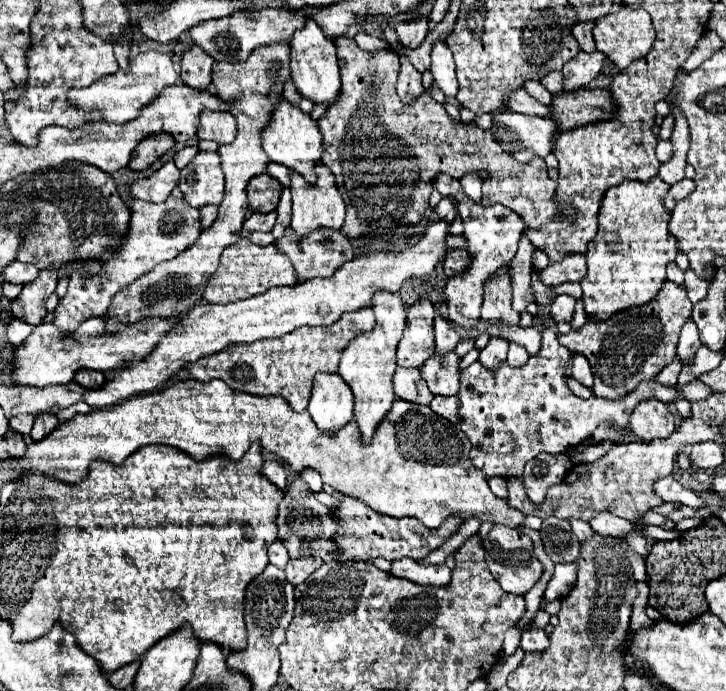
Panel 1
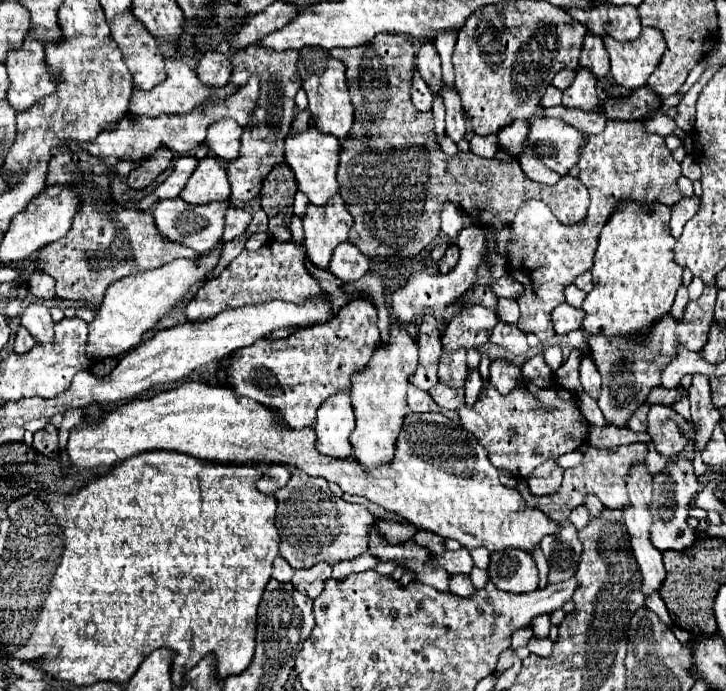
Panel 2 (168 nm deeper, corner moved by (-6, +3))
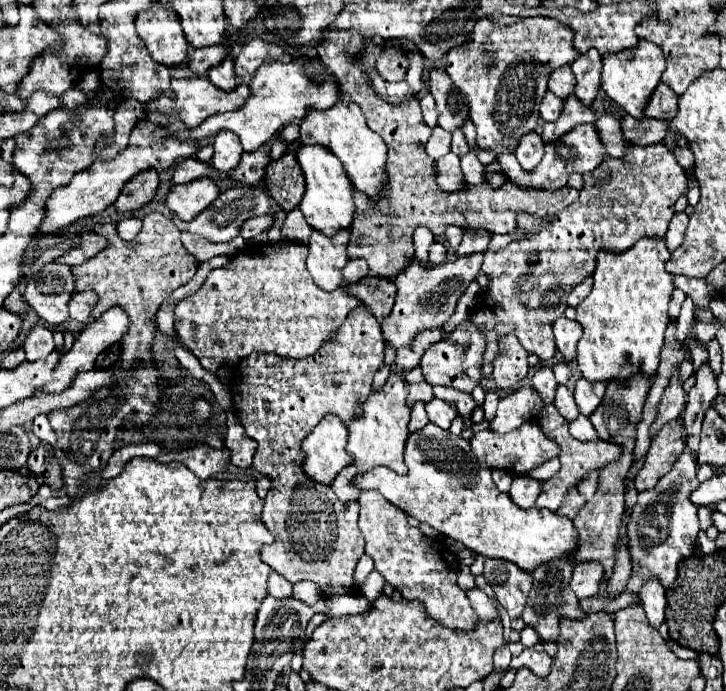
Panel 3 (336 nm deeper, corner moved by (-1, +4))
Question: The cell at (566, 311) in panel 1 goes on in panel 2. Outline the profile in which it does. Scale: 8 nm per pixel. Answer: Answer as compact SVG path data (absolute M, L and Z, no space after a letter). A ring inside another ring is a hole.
M566 301L560 303L554 311L552 311L552 323L554 323L554 331L556 333L568 333L574 329L580 329L584 319L584 309L572 307Z

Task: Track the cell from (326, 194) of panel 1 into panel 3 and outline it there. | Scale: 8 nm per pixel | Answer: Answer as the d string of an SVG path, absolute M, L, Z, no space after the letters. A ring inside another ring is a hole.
M313 230L311 234L311 244L309 244L309 256L307 256L307 270L311 272L315 284L327 292L337 290L339 286L343 286L343 274L341 270L345 268L349 256L347 256L347 244L349 244L349 232L341 230L337 236L327 238L323 234L319 234L317 230Z

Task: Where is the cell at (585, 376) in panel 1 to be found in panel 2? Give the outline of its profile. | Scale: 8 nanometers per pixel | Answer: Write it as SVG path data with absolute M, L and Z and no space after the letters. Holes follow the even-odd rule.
M586 355L582 359L582 365L580 365L580 381L582 381L582 387L584 391L592 397L592 399L598 399L600 395L600 373L596 371L596 365L592 361L590 355Z

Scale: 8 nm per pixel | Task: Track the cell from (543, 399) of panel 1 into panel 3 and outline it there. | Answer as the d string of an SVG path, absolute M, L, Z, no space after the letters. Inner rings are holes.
M529 420L525 424L521 424L517 430L509 432L509 434L495 434L493 430L481 430L479 434L475 434L475 438L471 440L471 450L475 454L475 458L479 460L479 464L495 470L505 470L511 476L523 476L529 474L533 468L537 468L539 464L547 462L549 458L559 456L559 446L551 440L545 438L543 430L539 428L539 424L535 420Z

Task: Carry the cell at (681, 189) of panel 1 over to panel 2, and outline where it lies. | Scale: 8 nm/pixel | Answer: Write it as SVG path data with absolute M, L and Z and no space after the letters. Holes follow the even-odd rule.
M682 197L676 205L672 205L672 219L670 219L670 229L674 237L680 237L684 223L698 211L698 197Z

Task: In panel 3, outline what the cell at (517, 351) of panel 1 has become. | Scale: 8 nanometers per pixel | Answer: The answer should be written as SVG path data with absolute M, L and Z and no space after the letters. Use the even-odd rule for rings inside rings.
M541 366L541 368L537 368L537 372L535 372L535 376L533 376L533 388L539 392L539 396L543 398L545 404L553 402L557 382L555 382L555 378L553 378L553 370L551 370L549 366Z

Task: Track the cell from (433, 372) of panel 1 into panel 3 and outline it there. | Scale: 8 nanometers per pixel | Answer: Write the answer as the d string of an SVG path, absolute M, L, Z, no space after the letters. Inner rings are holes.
M433 398L425 408L427 408L427 414L429 414L429 420L433 424L437 424L439 428L445 428L445 430L449 430L451 422L457 416L457 410L453 406L449 406L447 402L437 400L437 398Z

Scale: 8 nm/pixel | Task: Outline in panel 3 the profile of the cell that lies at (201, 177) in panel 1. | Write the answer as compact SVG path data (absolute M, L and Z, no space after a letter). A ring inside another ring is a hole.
M199 178L189 184L171 186L165 204L179 220L187 222L193 220L199 212L203 212L217 196L219 196L217 184L211 178Z

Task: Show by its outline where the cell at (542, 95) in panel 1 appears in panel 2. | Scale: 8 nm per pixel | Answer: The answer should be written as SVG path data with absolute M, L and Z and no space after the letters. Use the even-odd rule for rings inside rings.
M550 85L542 97L542 107L556 107L562 103L562 91L556 89L554 85Z

